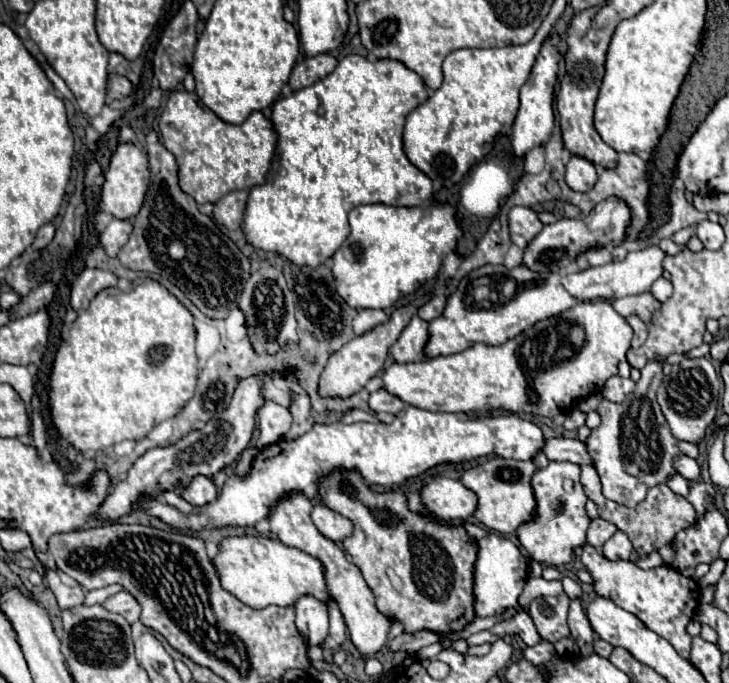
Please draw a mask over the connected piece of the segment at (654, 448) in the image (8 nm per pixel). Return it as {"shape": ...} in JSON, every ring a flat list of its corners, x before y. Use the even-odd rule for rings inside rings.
{"shape":[[649,360,641,368,641,378,637,380,635,392,625,402,617,404,611,400,603,400,597,408,601,424,591,430,591,436,585,442,593,458,593,466,601,476,603,496,627,508,635,508,639,502,645,500,649,488,665,484,673,474,677,474,673,460,681,456,681,450,675,436,667,428,667,422,655,400,655,392,663,380,661,366,663,362],[629,466,633,466,633,470]]}

